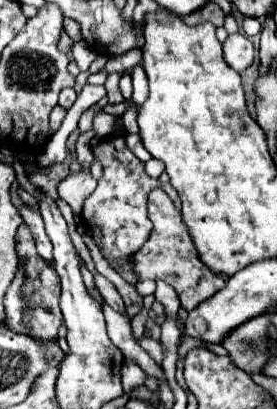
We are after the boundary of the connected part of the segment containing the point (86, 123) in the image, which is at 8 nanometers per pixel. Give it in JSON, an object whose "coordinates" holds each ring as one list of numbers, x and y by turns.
{"coordinates":[[95,104,81,115,78,123,81,132,87,132,93,128,93,118,100,111,99,106]]}

